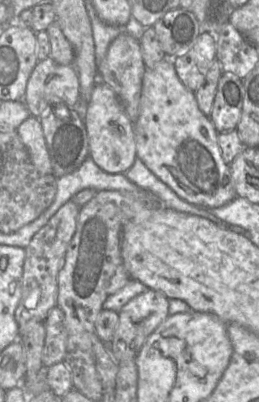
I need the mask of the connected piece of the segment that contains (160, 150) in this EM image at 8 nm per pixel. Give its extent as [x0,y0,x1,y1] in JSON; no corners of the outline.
[133,57,236,209]

